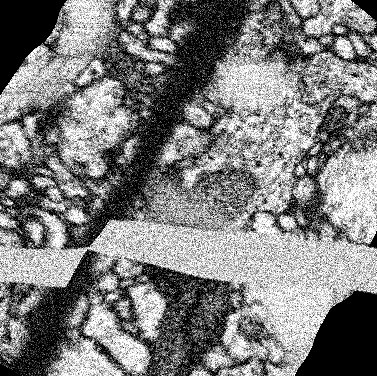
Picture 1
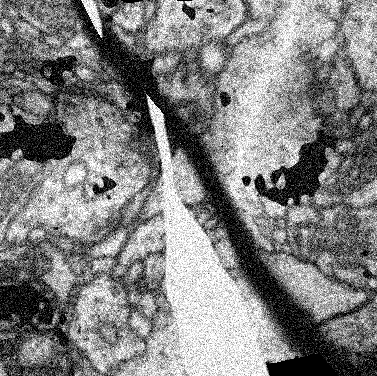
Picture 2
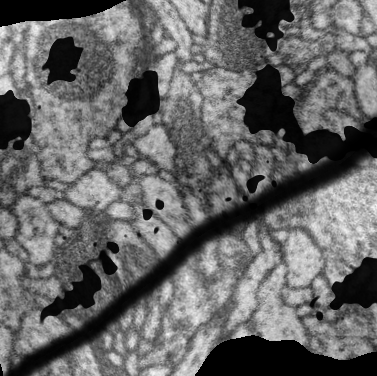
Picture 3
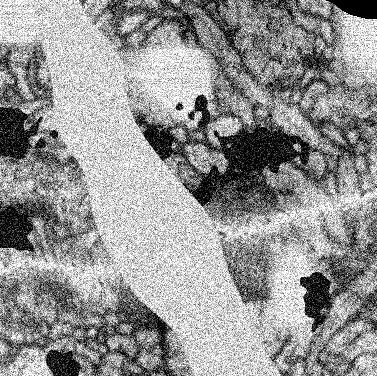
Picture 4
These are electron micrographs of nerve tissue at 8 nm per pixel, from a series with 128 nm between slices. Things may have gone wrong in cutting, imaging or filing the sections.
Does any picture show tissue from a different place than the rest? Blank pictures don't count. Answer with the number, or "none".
2

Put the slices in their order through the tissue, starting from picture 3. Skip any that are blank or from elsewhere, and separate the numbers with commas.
3, 4, 1

